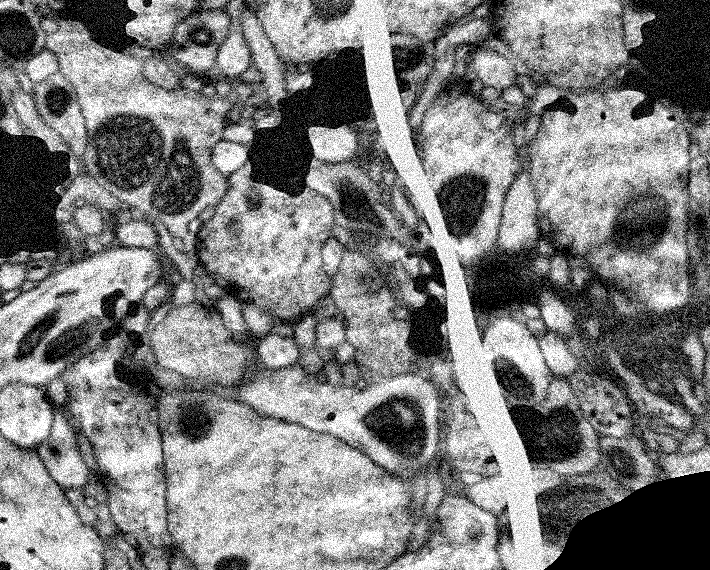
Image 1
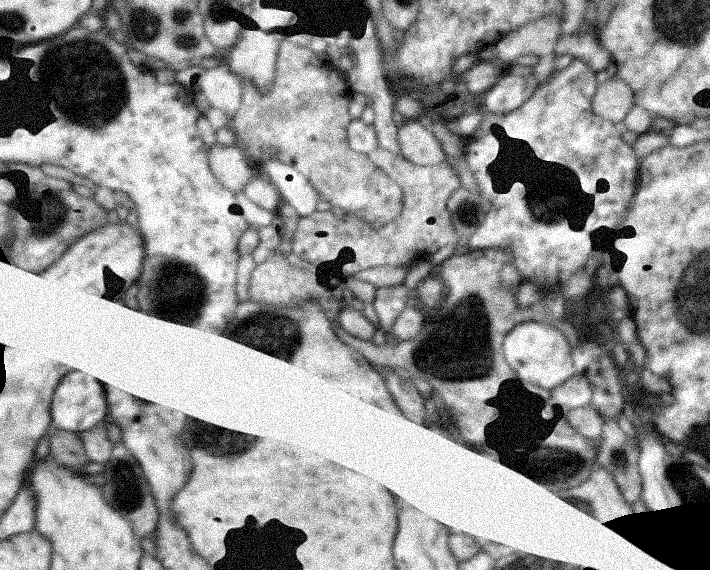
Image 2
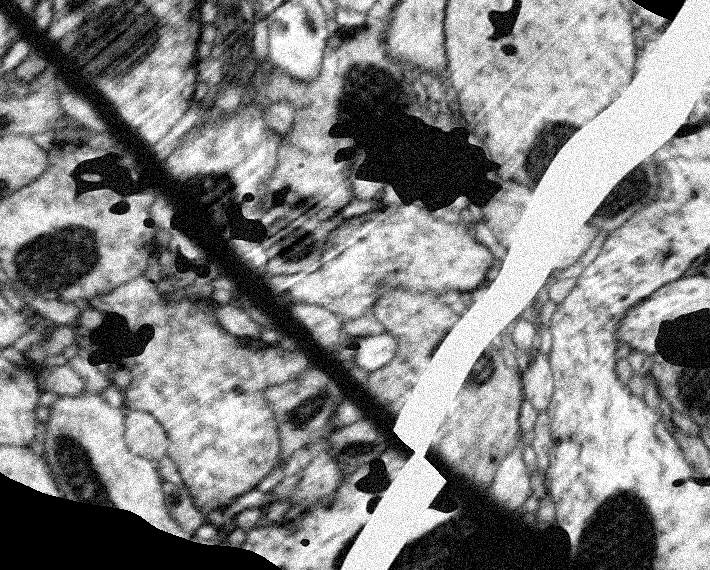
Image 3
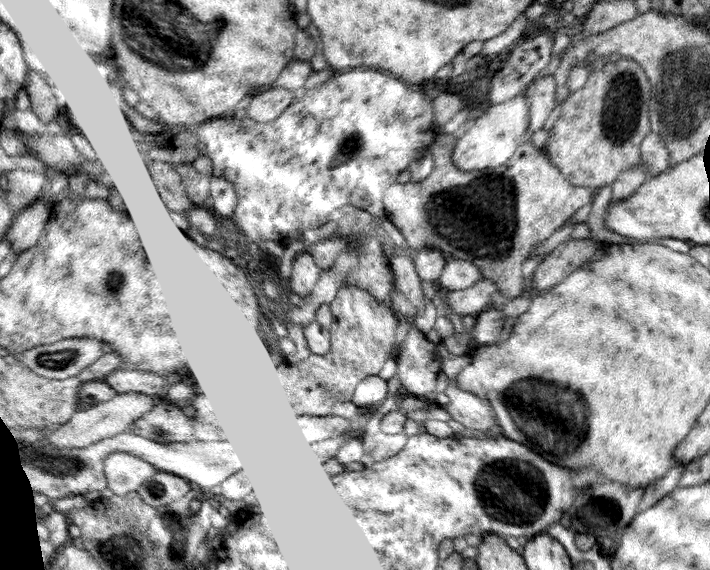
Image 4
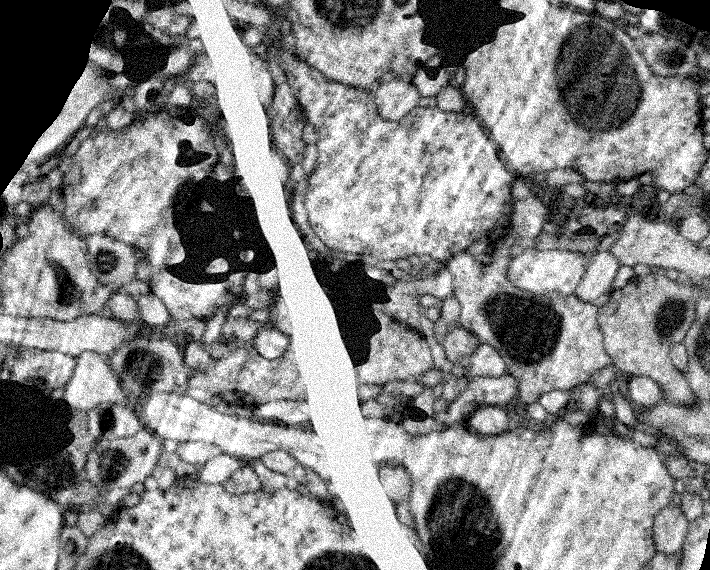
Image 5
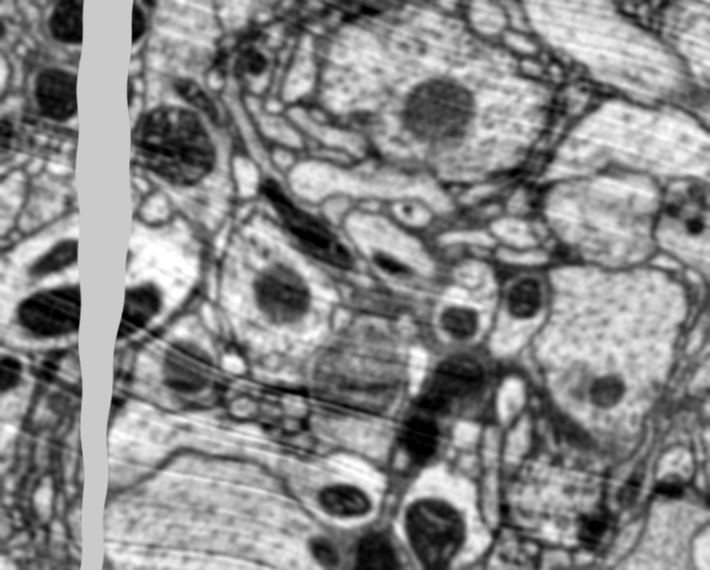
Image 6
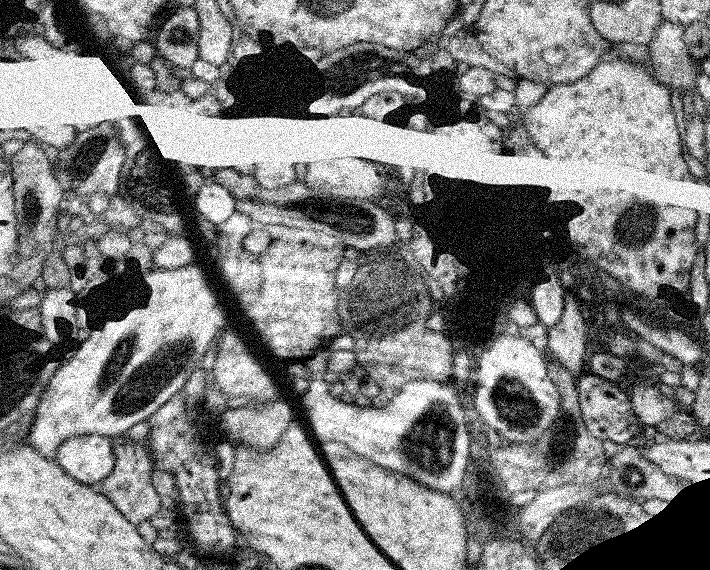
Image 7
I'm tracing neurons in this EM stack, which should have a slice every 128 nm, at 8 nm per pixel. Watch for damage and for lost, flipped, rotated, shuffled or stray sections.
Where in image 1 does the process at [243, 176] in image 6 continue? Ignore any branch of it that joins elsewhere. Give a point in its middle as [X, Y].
[229, 157]

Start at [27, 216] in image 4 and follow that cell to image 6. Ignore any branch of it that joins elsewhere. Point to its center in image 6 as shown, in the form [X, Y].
[484, 17]

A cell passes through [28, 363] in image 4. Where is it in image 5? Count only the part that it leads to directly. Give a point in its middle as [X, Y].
[112, 262]

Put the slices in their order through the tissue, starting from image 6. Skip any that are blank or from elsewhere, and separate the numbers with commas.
6, 7, 1, 3, 2, 4, 5

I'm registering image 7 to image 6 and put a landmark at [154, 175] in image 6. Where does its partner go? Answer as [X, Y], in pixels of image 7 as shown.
[153, 216]

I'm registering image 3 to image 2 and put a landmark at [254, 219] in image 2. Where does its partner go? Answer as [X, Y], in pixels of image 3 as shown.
[539, 310]

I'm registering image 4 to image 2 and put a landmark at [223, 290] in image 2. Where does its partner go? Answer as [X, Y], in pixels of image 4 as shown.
[499, 451]

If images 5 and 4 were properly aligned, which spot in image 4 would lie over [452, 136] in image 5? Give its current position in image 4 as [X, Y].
[344, 97]

